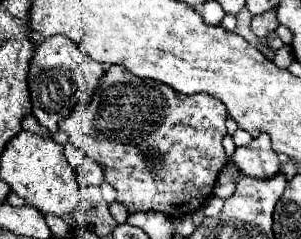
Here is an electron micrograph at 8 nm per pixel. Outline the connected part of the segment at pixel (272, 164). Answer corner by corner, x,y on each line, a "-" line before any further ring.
261,134
259,138
251,140
251,144
245,148
237,148
233,154
233,162
243,176
257,180
273,178
281,166
267,134

